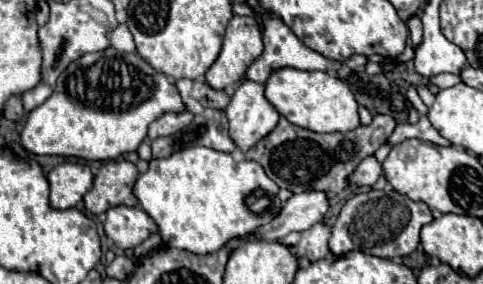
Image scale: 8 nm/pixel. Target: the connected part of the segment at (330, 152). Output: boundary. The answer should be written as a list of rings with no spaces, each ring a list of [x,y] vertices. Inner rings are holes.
[[[374,115],[370,125],[358,125],[354,131],[348,133],[314,133],[310,129],[292,125],[288,119],[280,117],[278,125],[274,127],[274,131],[270,131],[264,139],[260,139],[248,153],[246,159],[252,159],[256,163],[260,163],[266,171],[266,175],[282,189],[290,189],[292,193],[302,193],[308,189],[318,189],[318,191],[326,191],[330,195],[330,199],[338,193],[342,193],[348,187],[348,177],[356,171],[358,163],[370,155],[376,153],[376,149],[380,145],[384,145],[388,141],[388,137],[392,135],[396,127],[396,119],[392,115]]]

